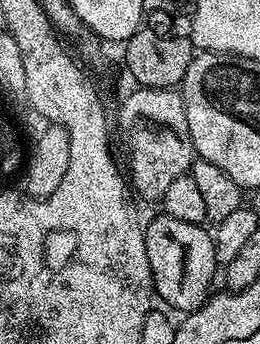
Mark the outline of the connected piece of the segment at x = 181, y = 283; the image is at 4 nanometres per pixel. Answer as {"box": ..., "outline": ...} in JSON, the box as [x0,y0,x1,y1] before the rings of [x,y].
{"box":[145,211,219,315],"outline":[[[163,211],[150,221],[148,218],[145,225],[147,263],[151,267],[156,296],[160,300],[162,297],[170,310],[178,309],[181,315],[192,313],[209,300],[214,288],[213,276],[219,273],[213,233],[205,228],[204,224],[183,223],[183,219],[175,219]]]}

